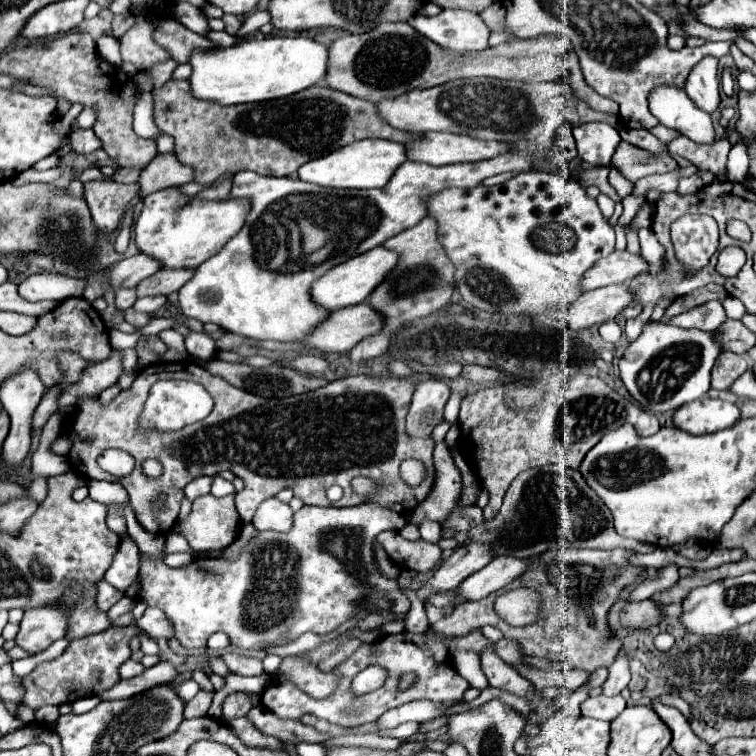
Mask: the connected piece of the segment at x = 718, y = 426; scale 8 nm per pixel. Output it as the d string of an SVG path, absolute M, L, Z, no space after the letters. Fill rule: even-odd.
M702 396L694 402L680 406L672 414L672 426L690 434L710 434L736 424L738 418L740 410L736 404Z

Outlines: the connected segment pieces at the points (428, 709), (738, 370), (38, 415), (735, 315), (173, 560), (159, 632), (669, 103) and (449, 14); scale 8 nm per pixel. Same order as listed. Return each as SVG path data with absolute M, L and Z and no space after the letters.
M414 700L414 702L408 702L404 706L400 706L400 708L394 708L394 710L386 712L378 720L378 730L394 728L394 726L404 724L404 722L426 722L426 720L442 716L442 712L446 708L448 706L440 706L440 704L430 702L430 700Z
M722 352L712 368L712 388L726 390L730 388L748 368L746 358L734 352Z
M56 388L48 390L42 398L42 402L38 404L34 416L32 416L32 428L40 428L46 424L46 420L56 412Z
M727 296L723 301L722 305L725 309L726 315L730 319L740 320L746 313L746 309L742 302L736 297Z
M188 552L166 554L166 558L164 558L164 562L166 562L168 566L184 566L188 560L192 560L192 554L188 554Z
M146 608L144 616L138 620L138 626L154 640L172 640L174 638L174 624L166 618L166 614L162 614L162 610L154 610L154 608Z
M670 84L656 86L648 94L648 108L666 128L672 128L682 136L688 136L694 142L714 142L710 114L700 110L684 88Z
M444 8L438 16L432 18L410 18L410 26L442 48L450 48L456 52L476 52L488 48L490 30L472 10Z

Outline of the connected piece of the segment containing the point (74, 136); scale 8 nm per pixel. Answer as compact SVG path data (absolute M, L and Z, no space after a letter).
M74 130L70 134L70 142L72 142L72 150L78 154L90 154L102 146L102 142L96 138L92 130Z

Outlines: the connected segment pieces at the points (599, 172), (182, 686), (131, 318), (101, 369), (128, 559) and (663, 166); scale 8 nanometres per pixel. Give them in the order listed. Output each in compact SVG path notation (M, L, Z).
M590 166L582 172L576 174L576 180L588 188L588 186L598 186L602 194L610 196L612 200L620 200L620 196L614 192L614 188L608 184L608 174L610 174L610 166Z
M188 678L188 680L182 680L182 682L178 684L178 688L176 688L178 696L180 696L184 702L192 700L192 698L198 694L198 690L200 690L200 686L198 686L198 684L196 684L192 678Z
M124 310L124 318L126 318L126 322L130 322L130 324L134 324L138 330L142 330L148 322L150 322L150 318L152 316L144 316L144 314L134 314L132 310Z
M112 350L112 354L106 360L90 364L78 382L68 384L58 394L58 412L66 406L74 406L78 398L82 396L98 396L102 390L118 382L118 376L122 374L122 352Z
M124 538L120 542L118 554L114 564L106 572L106 582L112 584L116 590L126 594L126 590L132 586L132 582L138 576L138 546L132 538Z
M620 142L612 156L612 168L616 168L626 180L636 182L642 176L674 170L674 160L670 154L666 154L666 158L650 158L644 150L638 150L628 142Z

